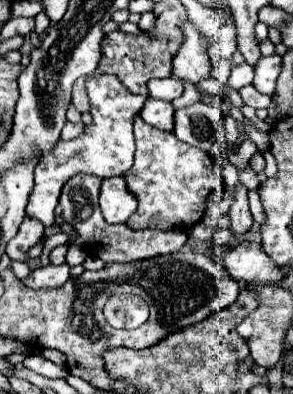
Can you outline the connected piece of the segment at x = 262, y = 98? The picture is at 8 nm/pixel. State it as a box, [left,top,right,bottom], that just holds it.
[239,85,271,109]

